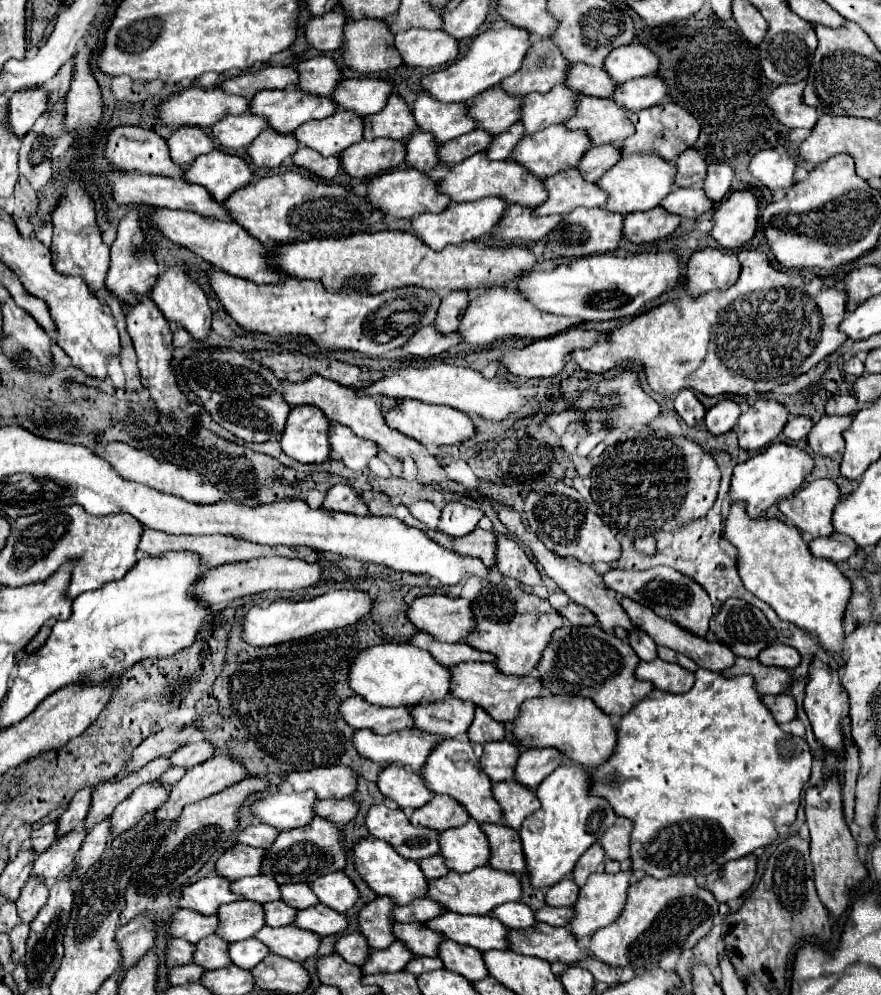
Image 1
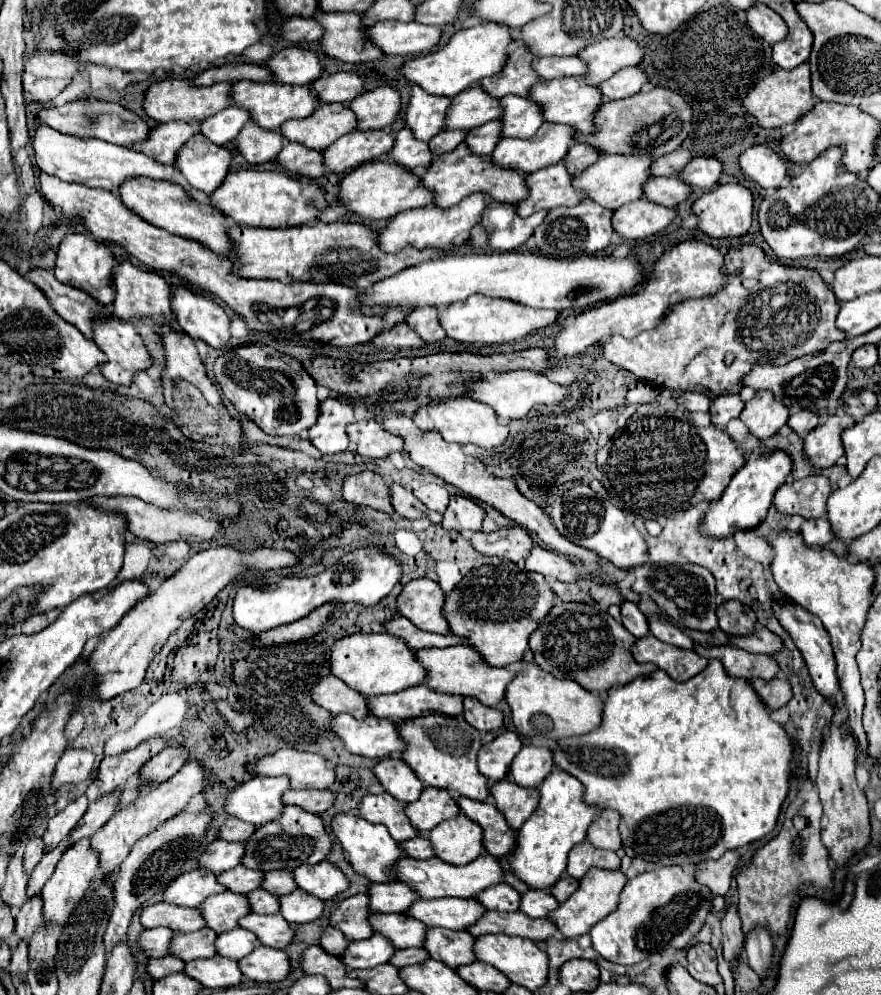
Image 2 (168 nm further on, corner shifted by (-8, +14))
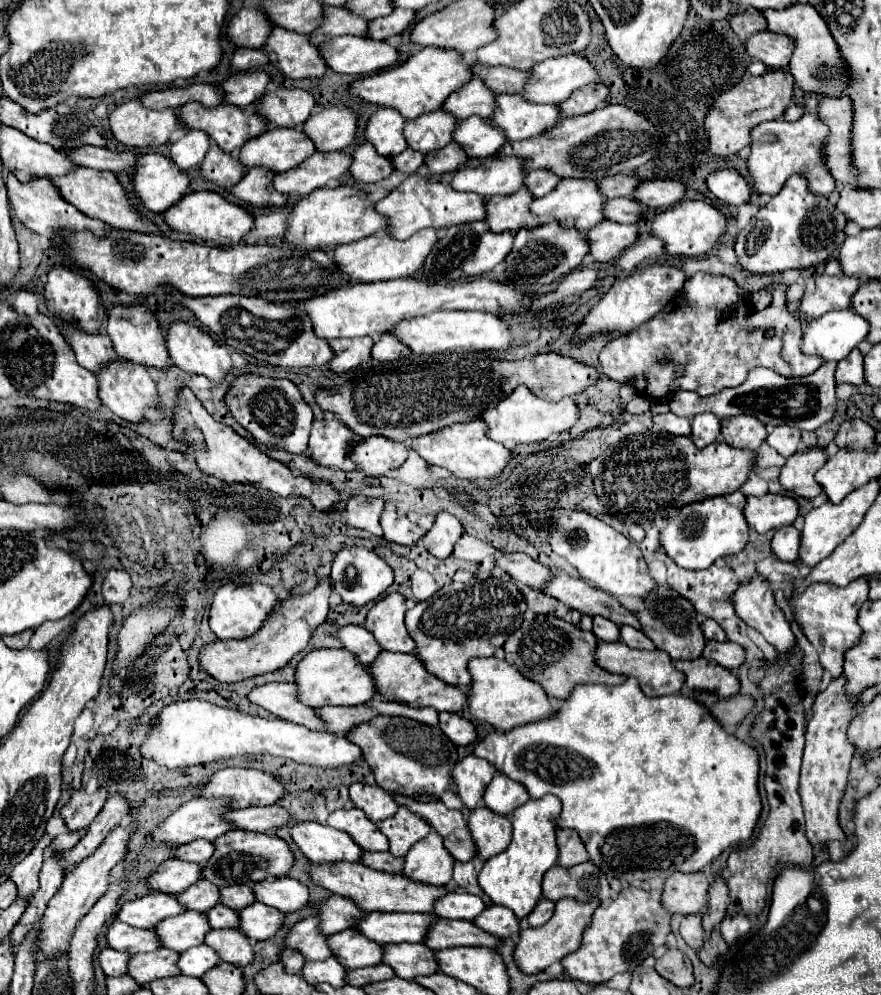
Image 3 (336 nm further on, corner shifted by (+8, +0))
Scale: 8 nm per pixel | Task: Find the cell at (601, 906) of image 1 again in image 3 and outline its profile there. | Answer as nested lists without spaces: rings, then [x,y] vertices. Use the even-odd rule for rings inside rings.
[[[562,898],[556,902],[556,910],[554,916],[540,928],[522,928],[520,932],[520,942],[516,946],[514,952],[514,960],[520,966],[522,972],[534,974],[534,972],[542,972],[546,970],[552,962],[562,960],[564,956],[568,956],[570,952],[578,950],[582,944],[582,934],[586,930],[586,926],[590,926],[594,908],[600,906],[600,900],[592,900],[592,902],[578,902],[576,898]]]

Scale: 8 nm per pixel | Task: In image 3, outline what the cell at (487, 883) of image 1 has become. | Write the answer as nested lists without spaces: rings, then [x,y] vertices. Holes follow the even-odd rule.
[[[336,862],[336,864],[312,864],[310,876],[316,884],[332,894],[352,898],[366,912],[434,912],[434,904],[448,894],[446,886],[428,886],[400,874],[378,872],[364,864]]]

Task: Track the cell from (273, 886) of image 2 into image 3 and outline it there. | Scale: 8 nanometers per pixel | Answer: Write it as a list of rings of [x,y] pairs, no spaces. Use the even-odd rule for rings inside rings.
[[[234,884],[234,886],[228,886],[228,888],[222,888],[220,890],[220,902],[234,908],[234,910],[242,910],[250,904],[256,902],[254,898],[254,890],[246,884]]]

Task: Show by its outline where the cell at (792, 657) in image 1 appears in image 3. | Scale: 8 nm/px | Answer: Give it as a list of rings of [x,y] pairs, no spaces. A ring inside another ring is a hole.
[[[708,640],[702,656],[722,664],[728,670],[738,670],[744,664],[744,660],[746,660],[744,648],[740,644],[736,644],[736,642],[730,642],[730,640],[728,642]]]

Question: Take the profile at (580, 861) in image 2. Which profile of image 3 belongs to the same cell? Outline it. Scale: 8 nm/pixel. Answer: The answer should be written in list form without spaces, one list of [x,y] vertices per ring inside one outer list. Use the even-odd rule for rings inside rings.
[[[588,860],[572,868],[560,868],[558,864],[552,866],[544,874],[542,894],[552,902],[558,902],[560,898],[570,896],[580,902],[600,898],[602,904],[608,904],[610,886],[604,872]]]

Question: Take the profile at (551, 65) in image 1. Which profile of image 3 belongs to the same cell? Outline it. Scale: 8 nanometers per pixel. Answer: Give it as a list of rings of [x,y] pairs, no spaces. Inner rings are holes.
[[[474,76],[464,88],[448,96],[444,108],[458,120],[464,120],[468,116],[490,118],[496,110],[496,96],[498,94],[492,88],[488,88],[484,80]]]

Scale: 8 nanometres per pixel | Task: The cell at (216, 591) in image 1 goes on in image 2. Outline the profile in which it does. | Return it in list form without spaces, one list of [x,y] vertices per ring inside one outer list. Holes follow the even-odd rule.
[[[216,546],[204,552],[194,554],[176,574],[164,580],[144,602],[138,602],[128,614],[124,614],[122,622],[108,632],[108,636],[100,642],[100,646],[90,654],[90,668],[100,678],[96,684],[96,696],[102,700],[110,700],[122,692],[130,692],[138,688],[144,680],[144,674],[160,652],[168,636],[180,628],[180,624],[192,614],[200,612],[204,606],[212,602],[212,598],[238,574],[244,570],[280,570],[286,566],[294,566],[296,556],[288,550],[272,550],[258,548],[250,554],[240,552],[230,546]]]

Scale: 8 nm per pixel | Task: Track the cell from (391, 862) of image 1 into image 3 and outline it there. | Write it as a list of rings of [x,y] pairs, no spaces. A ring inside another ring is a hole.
[[[302,822],[290,830],[294,842],[314,864],[362,862],[364,850],[352,836],[318,822]]]

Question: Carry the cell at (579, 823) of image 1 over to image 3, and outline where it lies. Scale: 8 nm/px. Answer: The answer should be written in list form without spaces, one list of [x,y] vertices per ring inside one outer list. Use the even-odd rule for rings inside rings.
[[[546,794],[538,800],[528,800],[516,808],[516,812],[512,812],[514,836],[510,846],[486,860],[478,874],[478,884],[492,898],[492,902],[510,908],[518,918],[528,916],[528,912],[532,912],[536,902],[542,898],[542,876],[558,860],[556,818],[560,816],[560,810],[562,802],[552,794]]]

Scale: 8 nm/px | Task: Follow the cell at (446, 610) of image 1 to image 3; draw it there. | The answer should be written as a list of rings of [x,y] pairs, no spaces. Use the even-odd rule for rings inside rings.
[[[388,594],[372,606],[364,628],[370,630],[378,644],[388,652],[414,652],[416,642],[406,632],[404,614],[406,598],[402,594]]]

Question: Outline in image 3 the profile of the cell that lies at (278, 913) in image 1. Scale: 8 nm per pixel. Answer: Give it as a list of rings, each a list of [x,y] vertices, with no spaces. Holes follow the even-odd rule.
[[[218,904],[216,908],[212,908],[212,912],[208,912],[208,920],[212,928],[238,928],[240,926],[238,910],[232,910],[224,904]]]

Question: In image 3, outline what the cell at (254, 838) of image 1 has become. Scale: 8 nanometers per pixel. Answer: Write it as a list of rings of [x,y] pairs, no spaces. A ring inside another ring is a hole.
[[[194,840],[176,850],[176,858],[180,860],[184,858],[188,862],[198,862],[198,864],[206,864],[212,854],[214,854],[214,846],[208,840]]]

